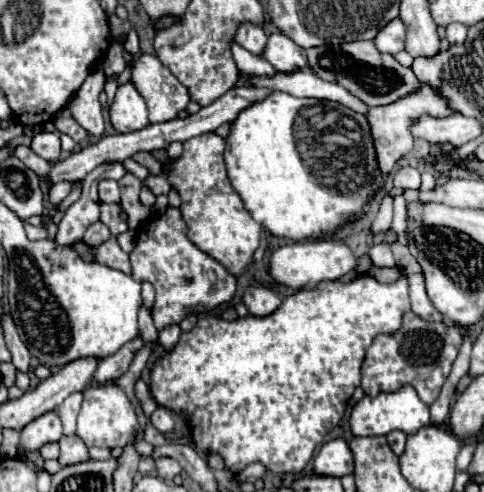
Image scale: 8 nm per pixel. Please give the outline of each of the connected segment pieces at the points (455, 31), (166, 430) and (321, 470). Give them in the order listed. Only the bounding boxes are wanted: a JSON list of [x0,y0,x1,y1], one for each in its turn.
[[446,22,466,44],[150,406,174,434],[314,438,354,476]]

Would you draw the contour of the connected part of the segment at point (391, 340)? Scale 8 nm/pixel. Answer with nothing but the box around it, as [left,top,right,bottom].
[362,312,462,406]

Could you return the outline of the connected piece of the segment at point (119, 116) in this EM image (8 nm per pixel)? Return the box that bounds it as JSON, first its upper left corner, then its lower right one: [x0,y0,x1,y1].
[110,82,150,134]

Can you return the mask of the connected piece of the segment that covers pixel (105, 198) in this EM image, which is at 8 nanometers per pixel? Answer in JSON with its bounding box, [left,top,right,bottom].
[98,180,120,202]

